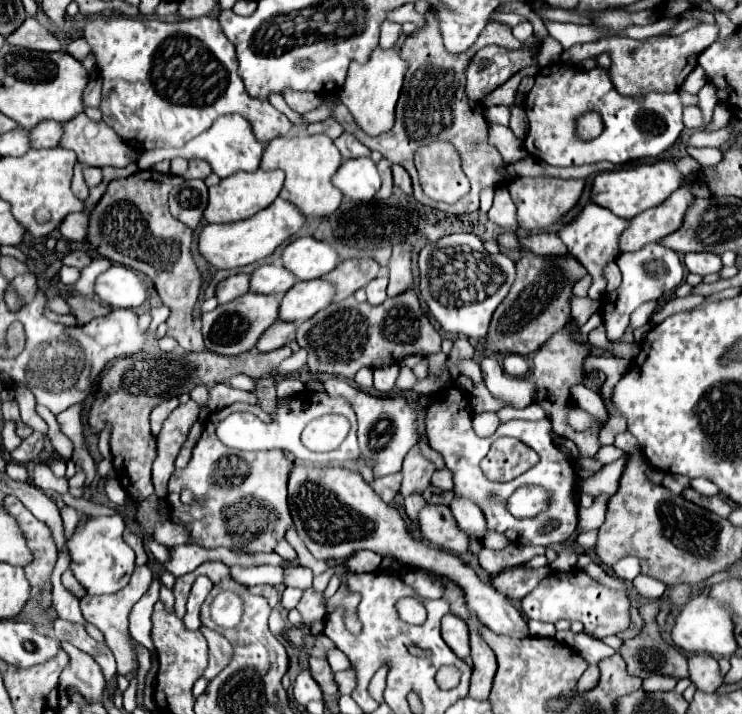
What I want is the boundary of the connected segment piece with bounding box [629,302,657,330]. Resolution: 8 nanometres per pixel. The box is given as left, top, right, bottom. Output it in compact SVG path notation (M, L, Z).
M649 302L649 304L645 304L645 306L639 306L639 308L631 314L631 324L629 324L629 326L631 326L633 330L637 330L637 328L641 328L643 324L647 324L655 308L657 308L657 302Z

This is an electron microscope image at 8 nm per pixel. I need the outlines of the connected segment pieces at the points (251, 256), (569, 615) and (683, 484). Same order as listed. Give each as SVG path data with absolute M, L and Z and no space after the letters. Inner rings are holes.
M277 198L271 206L257 212L249 220L229 222L229 224L207 224L199 234L199 252L215 268L239 268L265 260L267 256L273 254L277 246L281 246L287 238L297 234L303 226L305 226L305 216L301 214L301 210L295 204Z
M577 568L571 572L551 572L549 578L545 578L529 596L521 600L521 608L531 620L541 620L541 622L557 622L561 618L579 620L583 624L583 632L599 640L609 634L619 634L627 630L631 622L629 614L631 608L625 592L609 590Z
M667 474L663 486L667 486L669 490L673 490L675 494L681 494L681 490L689 488L689 482L691 482L691 480L685 478L685 476L673 476L673 474Z

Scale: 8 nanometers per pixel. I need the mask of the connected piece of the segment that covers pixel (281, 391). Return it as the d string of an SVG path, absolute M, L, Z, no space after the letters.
M285 376L277 382L277 394L279 396L293 396L305 390L305 384L297 376Z

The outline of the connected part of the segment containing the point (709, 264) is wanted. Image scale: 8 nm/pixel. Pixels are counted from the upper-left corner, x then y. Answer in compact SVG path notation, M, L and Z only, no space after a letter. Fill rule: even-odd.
M689 252L689 254L685 254L685 266L691 272L701 274L701 276L719 272L723 268L721 256L719 254L711 254L711 252Z

